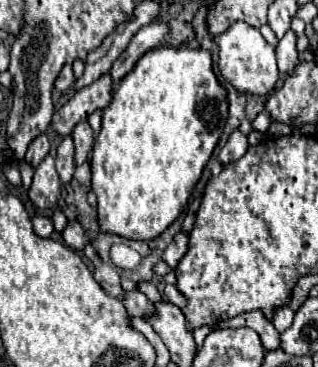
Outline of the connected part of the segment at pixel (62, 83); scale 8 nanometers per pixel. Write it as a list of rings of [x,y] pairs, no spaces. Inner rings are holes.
[[[64,65],[64,69],[60,71],[60,75],[56,79],[56,89],[64,93],[64,91],[68,91],[74,85],[74,81],[76,81],[76,77],[72,73],[72,65]]]

